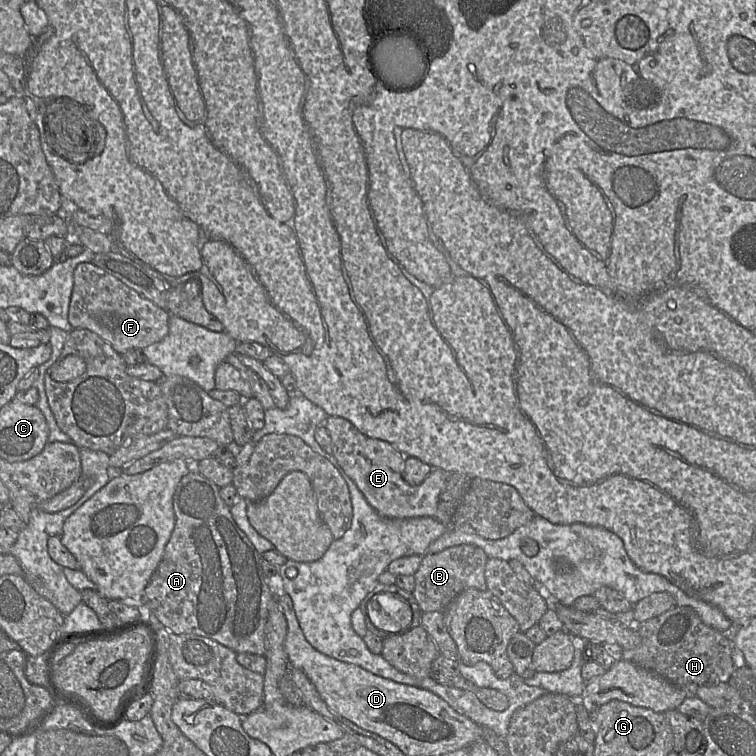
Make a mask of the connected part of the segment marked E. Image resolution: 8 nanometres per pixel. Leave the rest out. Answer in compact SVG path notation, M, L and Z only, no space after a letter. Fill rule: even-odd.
M328 416L323 425L332 440L332 455L381 517L405 519L435 516L449 473L432 469L420 485L411 486L403 478L406 457L390 443L362 434L351 422L341 417Z

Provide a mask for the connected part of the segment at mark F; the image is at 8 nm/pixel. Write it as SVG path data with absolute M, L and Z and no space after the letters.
M90 262L80 263L73 273L73 289L68 310L68 321L73 329L87 329L108 342L120 355L130 349L143 349L166 337L170 314L129 288L114 276Z

